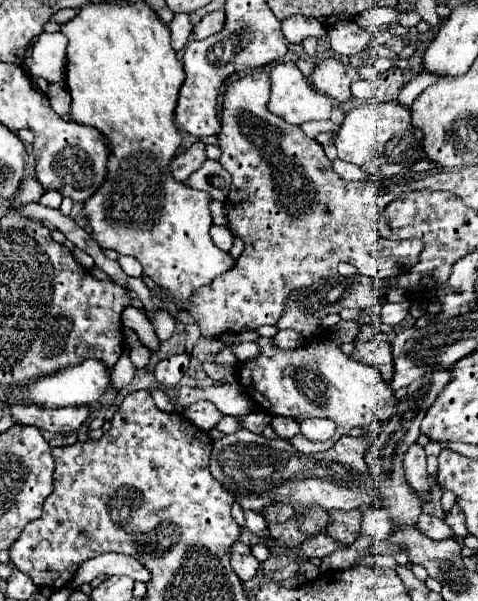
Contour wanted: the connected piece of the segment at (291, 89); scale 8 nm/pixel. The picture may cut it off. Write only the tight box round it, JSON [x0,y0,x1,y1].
[267,62,333,124]

